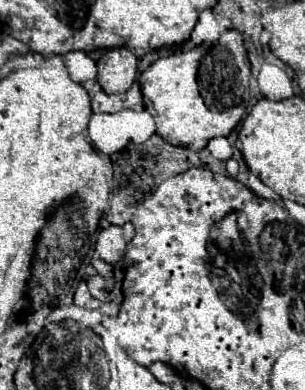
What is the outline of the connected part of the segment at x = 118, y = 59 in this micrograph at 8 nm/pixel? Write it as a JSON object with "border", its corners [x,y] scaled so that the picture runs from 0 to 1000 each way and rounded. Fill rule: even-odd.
{"border":[[[357,123],[318,159],[325,210],[351,241],[403,241],[449,200],[449,144],[423,123]]]}

